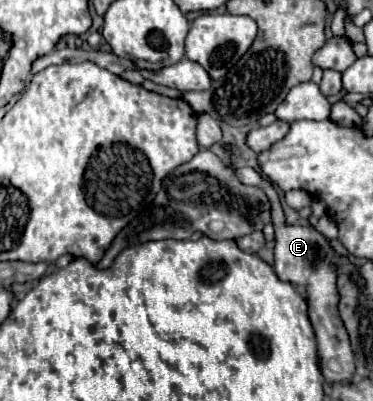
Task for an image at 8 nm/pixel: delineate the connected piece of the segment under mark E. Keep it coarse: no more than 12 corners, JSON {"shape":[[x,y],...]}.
{"shape":[[236,171],[272,203],[274,271],[306,289],[318,365],[350,381],[354,355],[338,313],[336,249],[314,227],[288,225],[274,185]]}

